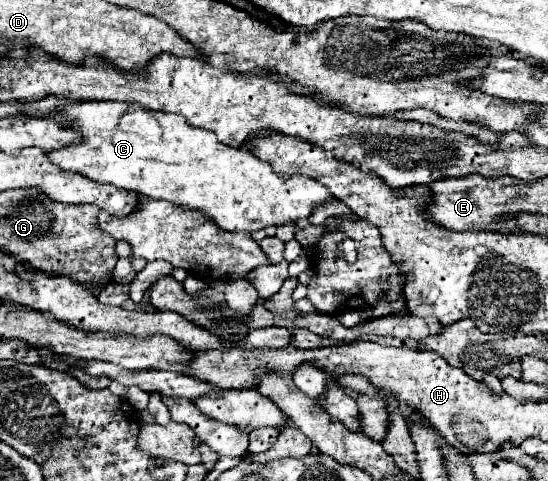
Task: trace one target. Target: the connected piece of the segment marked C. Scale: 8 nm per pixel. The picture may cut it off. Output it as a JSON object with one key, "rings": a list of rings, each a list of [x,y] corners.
{"rings":[[[52,96],[22,104],[22,110],[28,116],[60,122],[82,132],[82,144],[48,152],[60,168],[154,200],[202,208],[208,218],[228,232],[254,232],[308,218],[314,206],[332,198],[320,182],[306,176],[284,180],[246,148],[230,148],[218,142],[212,132],[192,128],[180,114],[156,112],[130,102],[60,104]]]}

